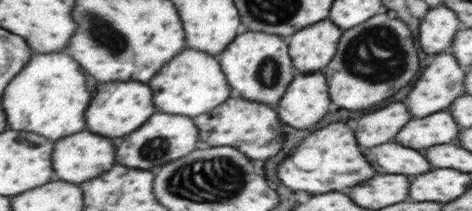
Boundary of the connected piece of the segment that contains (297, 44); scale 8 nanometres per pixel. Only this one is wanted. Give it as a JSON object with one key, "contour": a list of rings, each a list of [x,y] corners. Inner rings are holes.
{"contour":[[[319,21],[319,25],[309,25],[307,29],[299,29],[289,37],[290,60],[293,69],[300,73],[323,69],[337,47],[341,31],[331,21]]]}

